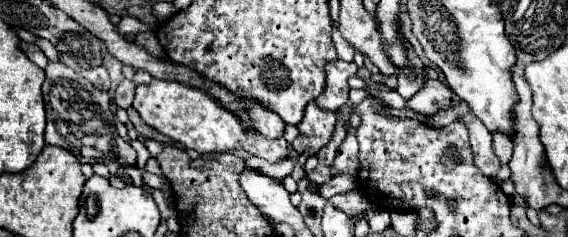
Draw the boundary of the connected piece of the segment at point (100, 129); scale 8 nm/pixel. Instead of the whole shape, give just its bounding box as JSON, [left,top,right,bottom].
[43,63,137,173]

